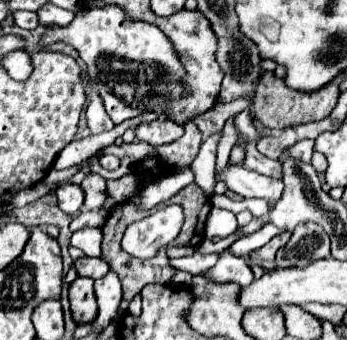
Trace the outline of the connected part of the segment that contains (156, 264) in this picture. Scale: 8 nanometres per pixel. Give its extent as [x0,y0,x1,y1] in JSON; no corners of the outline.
[102,203,176,321]

